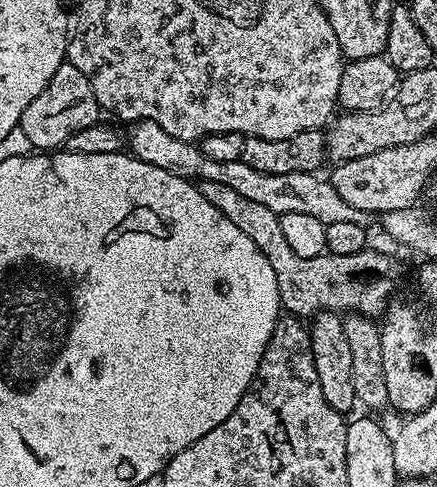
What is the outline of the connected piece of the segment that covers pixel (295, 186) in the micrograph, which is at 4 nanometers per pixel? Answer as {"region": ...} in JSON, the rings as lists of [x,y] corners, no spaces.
{"region":[[[137,121],[131,126],[132,129],[126,133],[126,141],[130,146],[132,156],[139,157],[141,161],[150,163],[154,167],[162,167],[162,171],[170,171],[174,175],[184,177],[187,181],[199,183],[209,181],[210,183],[226,183],[226,187],[230,187],[233,191],[239,191],[245,199],[251,199],[253,203],[259,203],[261,207],[270,207],[270,211],[275,213],[301,213],[302,215],[314,215],[314,219],[318,219],[323,225],[330,223],[346,223],[347,221],[363,222],[366,215],[362,211],[358,211],[354,207],[350,207],[350,203],[346,203],[346,199],[342,199],[342,195],[338,195],[338,191],[334,191],[331,180],[320,178],[316,173],[287,173],[286,175],[270,175],[266,171],[254,171],[254,167],[250,167],[245,161],[219,161],[218,159],[210,159],[203,151],[199,144],[183,141],[174,135],[170,135],[166,131],[162,131],[162,127],[158,127],[158,123],[153,121]]]}

